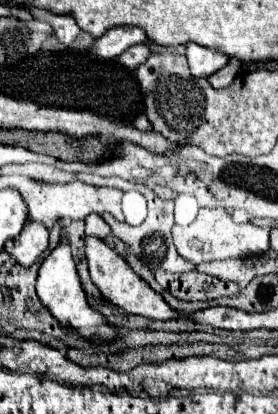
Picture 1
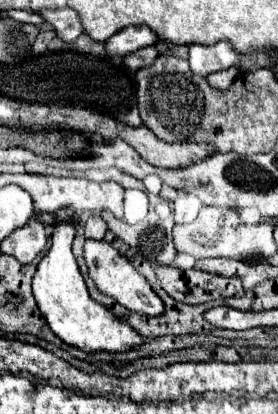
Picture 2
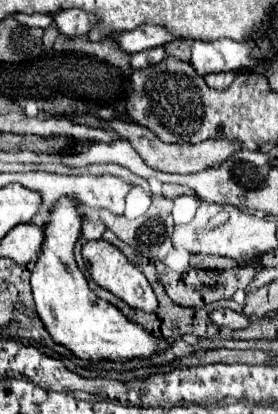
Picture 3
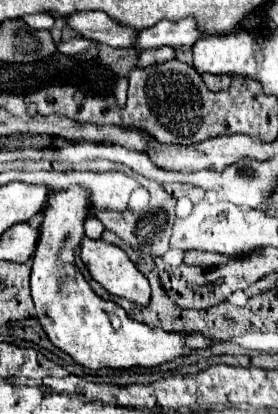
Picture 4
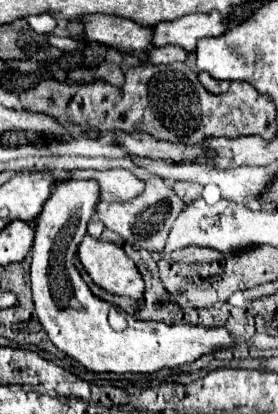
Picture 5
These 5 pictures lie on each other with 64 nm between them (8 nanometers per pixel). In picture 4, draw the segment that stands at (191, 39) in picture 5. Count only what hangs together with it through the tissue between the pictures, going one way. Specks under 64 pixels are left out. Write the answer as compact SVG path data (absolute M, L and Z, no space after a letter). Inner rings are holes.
M184 18L178 22L162 20L154 24L152 28L140 30L136 36L136 48L160 48L160 46L190 46L202 38L202 30L198 28L194 18Z

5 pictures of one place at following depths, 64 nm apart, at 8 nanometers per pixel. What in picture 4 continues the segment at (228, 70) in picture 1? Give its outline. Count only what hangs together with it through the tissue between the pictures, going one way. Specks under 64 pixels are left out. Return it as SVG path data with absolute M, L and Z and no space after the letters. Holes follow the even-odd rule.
M204 74L202 80L204 80L204 84L206 84L212 92L220 92L220 90L228 90L232 78L230 78L230 76L208 76L208 74Z

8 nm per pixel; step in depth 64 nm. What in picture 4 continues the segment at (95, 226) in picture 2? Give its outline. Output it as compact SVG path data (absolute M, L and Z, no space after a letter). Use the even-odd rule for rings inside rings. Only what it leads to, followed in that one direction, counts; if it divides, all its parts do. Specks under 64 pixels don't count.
M90 216L90 218L86 220L84 228L86 228L86 236L88 236L88 238L94 238L94 240L100 238L100 234L102 234L102 230L104 230L102 222L100 222L98 218L94 218L94 216Z

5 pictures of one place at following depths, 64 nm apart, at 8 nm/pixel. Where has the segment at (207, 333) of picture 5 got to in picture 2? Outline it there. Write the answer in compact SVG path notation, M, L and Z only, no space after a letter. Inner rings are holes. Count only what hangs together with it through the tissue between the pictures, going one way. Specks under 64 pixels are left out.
M62 218L58 220L52 230L50 238L52 244L46 252L46 256L40 260L34 278L32 278L32 290L36 304L48 322L50 330L68 346L76 346L82 352L94 354L94 352L128 352L144 344L144 338L130 328L126 322L122 322L114 312L100 302L92 300L86 288L86 282L78 270L78 264L72 254L72 240L76 234L76 220L74 218Z

